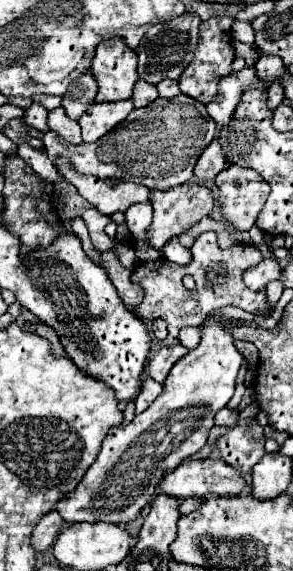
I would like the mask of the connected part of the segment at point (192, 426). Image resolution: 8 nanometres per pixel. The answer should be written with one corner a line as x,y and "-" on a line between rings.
226,318
206,322
198,348
174,364
162,394
142,414
136,414
130,424
112,428
106,434
96,462
86,470
76,490
56,506
66,524
130,524
156,496
158,480
162,480
164,472
178,468
182,460
188,460
208,442
214,416
232,398
236,374
244,360
242,354
234,350
234,338
232,332
224,328
224,320

